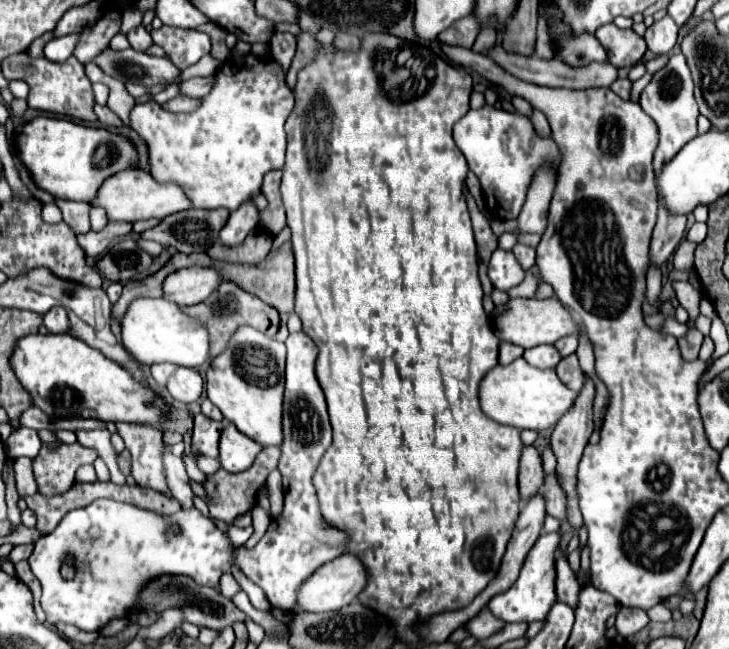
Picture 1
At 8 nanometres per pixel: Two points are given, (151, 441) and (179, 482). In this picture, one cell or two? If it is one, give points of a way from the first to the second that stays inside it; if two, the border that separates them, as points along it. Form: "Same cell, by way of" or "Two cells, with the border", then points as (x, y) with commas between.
Two cells, with the border (165, 442), (163, 444), (162, 461), (164, 466), (164, 473), (166, 474), (166, 483), (169, 487), (170, 495)

